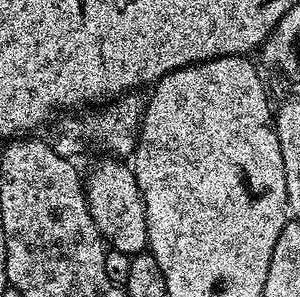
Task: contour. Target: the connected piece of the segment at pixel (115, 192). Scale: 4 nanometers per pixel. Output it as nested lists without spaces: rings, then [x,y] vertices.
[[[117,158],[104,159],[94,166],[93,173],[84,181],[89,213],[91,218],[95,218],[95,226],[99,226],[101,236],[112,251],[126,252],[127,255],[134,257],[138,252],[146,251],[149,243],[147,214],[141,191],[128,163]]]

